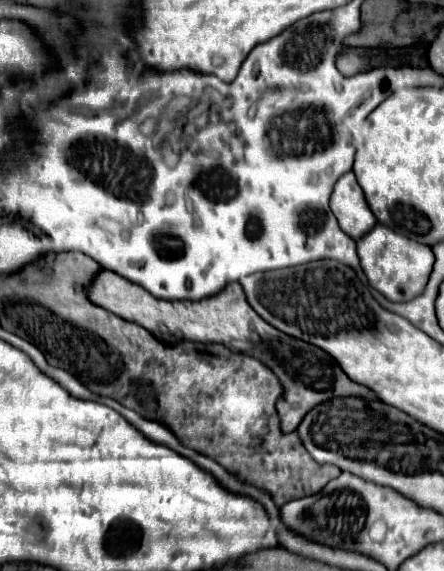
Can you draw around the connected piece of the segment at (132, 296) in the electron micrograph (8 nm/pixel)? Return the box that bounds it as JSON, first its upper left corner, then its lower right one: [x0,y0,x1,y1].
[90,269,374,433]

